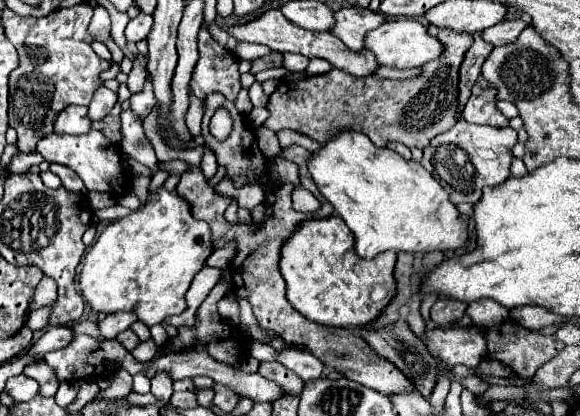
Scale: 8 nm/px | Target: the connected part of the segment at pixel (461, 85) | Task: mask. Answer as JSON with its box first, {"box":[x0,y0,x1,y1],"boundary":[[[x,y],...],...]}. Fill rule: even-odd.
{"box":[456,32,492,114],"boundary":[[[482,32],[474,34],[474,44],[468,48],[468,52],[464,54],[464,60],[460,64],[460,74],[458,74],[458,110],[456,114],[462,114],[462,108],[466,104],[466,100],[470,98],[470,88],[474,86],[480,68],[484,64],[484,60],[488,58],[488,54],[492,52],[492,44],[486,42],[482,38]]]}

